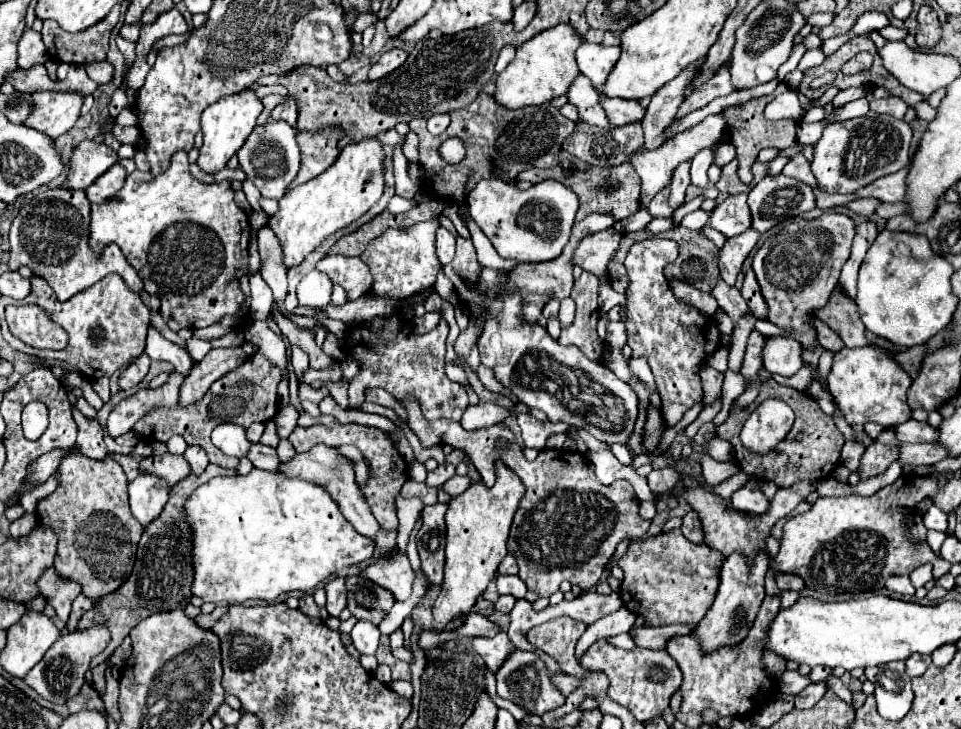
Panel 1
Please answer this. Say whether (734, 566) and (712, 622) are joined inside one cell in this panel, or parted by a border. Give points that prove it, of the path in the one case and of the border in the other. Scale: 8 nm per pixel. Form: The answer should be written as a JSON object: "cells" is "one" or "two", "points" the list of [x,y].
{"cells":"one","points":[[726,568],[721,599]]}

